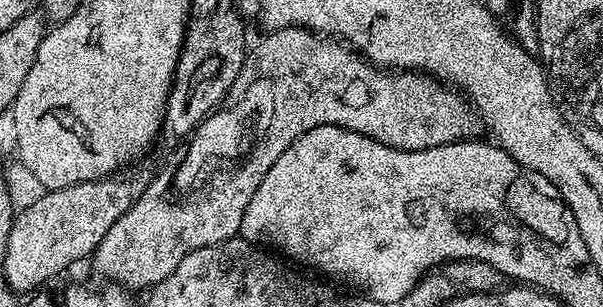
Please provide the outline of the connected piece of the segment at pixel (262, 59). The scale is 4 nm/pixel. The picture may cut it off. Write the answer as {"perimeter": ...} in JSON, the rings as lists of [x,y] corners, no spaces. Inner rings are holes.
{"perimeter":[[[291,26],[288,28],[275,28],[265,33],[266,37],[259,42],[258,45],[251,47],[246,53],[246,61],[242,63],[240,74],[236,74],[236,83],[238,83],[238,100],[244,100],[244,106],[250,106],[250,112],[254,112],[252,108],[256,108],[256,118],[260,120],[252,120],[250,122],[250,134],[248,140],[252,140],[258,148],[254,150],[250,162],[240,168],[238,172],[226,172],[222,178],[218,178],[216,182],[212,182],[210,188],[206,188],[204,192],[198,192],[198,188],[182,188],[178,182],[182,182],[182,168],[178,163],[173,165],[170,172],[166,168],[162,168],[158,172],[155,180],[151,179],[147,183],[146,189],[140,194],[140,198],[134,201],[133,206],[123,214],[119,220],[112,222],[112,230],[108,230],[108,234],[104,234],[104,238],[100,242],[100,246],[96,246],[92,263],[94,268],[103,277],[103,281],[117,284],[127,290],[135,290],[134,288],[143,288],[149,290],[154,285],[161,282],[164,278],[168,278],[168,274],[172,274],[172,270],[176,270],[176,266],[180,266],[180,262],[184,262],[184,258],[188,254],[192,254],[192,250],[200,250],[204,246],[212,246],[219,244],[225,240],[235,239],[241,233],[242,219],[244,218],[244,210],[248,210],[248,202],[252,202],[252,194],[256,194],[256,186],[260,186],[260,182],[264,182],[264,174],[268,174],[268,170],[272,170],[272,162],[276,162],[276,158],[280,158],[280,154],[284,154],[284,150],[288,150],[288,146],[292,146],[292,142],[296,142],[296,138],[300,138],[300,134],[304,134],[308,130],[312,130],[316,126],[340,126],[347,128],[353,132],[364,134],[368,138],[372,138],[376,142],[380,142],[389,148],[396,150],[404,150],[405,152],[415,152],[416,150],[428,150],[436,146],[444,146],[445,144],[455,144],[458,140],[469,140],[475,135],[474,132],[480,128],[480,117],[472,107],[469,100],[461,91],[455,90],[453,87],[445,86],[442,88],[443,81],[429,74],[423,74],[417,70],[383,70],[377,64],[371,64],[365,56],[359,54],[355,49],[347,46],[341,39],[331,38],[326,34],[319,34],[310,31],[309,28],[300,28]]]}

